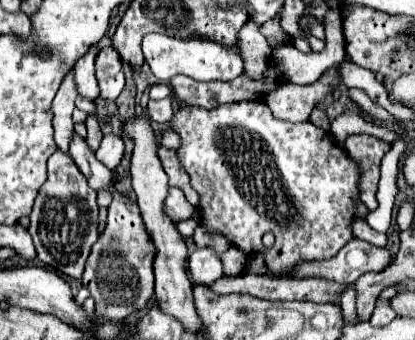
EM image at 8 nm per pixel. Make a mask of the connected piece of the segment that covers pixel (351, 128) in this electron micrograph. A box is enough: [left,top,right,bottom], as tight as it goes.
[331,112,397,146]

